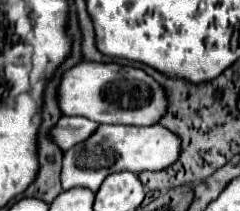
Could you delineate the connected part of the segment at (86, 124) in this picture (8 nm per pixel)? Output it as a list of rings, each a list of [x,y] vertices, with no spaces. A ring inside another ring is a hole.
[[[62,117],[56,125],[56,129],[52,131],[54,141],[66,151],[68,147],[74,147],[76,143],[88,139],[94,131],[96,131],[96,123],[84,117]]]

